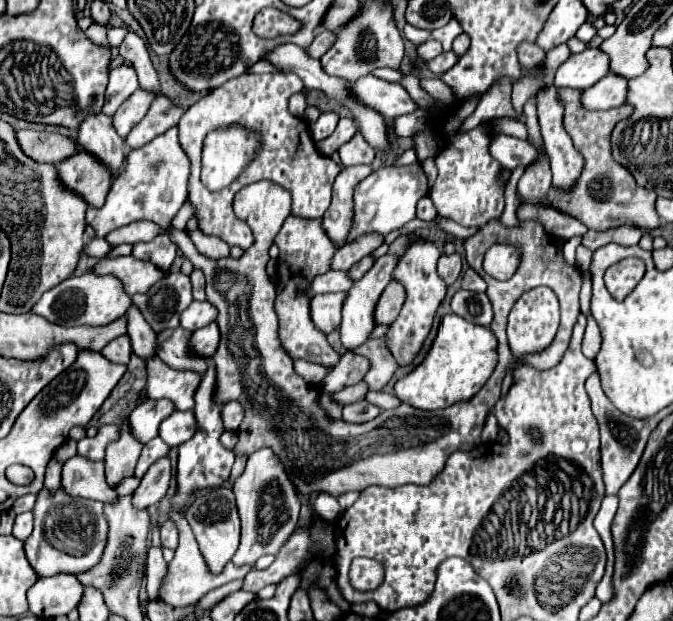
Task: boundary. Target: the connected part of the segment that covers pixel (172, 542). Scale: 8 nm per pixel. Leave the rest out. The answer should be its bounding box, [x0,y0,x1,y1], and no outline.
[161,521,179,549]

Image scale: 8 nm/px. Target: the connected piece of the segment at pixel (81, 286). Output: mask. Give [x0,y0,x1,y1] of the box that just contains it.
[33,271,131,327]

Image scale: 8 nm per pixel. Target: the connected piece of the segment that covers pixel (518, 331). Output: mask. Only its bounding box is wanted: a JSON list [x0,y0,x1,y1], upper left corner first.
[507,287,559,357]

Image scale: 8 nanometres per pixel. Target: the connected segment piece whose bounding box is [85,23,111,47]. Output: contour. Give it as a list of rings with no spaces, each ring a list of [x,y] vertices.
[[[91,23],[91,27],[85,31],[85,35],[91,39],[91,41],[95,41],[95,43],[99,43],[99,45],[107,45],[107,47],[111,47],[109,43],[107,43],[107,39],[105,39],[105,27],[103,25],[97,25],[97,23]]]

